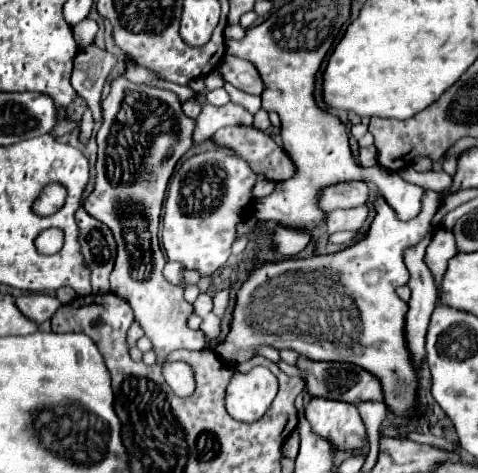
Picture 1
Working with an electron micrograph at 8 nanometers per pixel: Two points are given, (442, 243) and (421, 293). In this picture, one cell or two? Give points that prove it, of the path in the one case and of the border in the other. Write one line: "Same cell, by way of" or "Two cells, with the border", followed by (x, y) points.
Two cells, with the border (433, 229), (433, 239), (426, 249), (425, 262), (438, 285)

